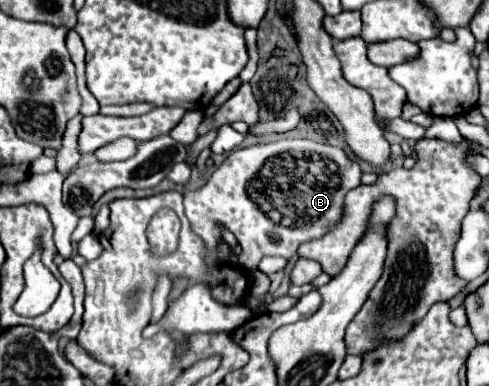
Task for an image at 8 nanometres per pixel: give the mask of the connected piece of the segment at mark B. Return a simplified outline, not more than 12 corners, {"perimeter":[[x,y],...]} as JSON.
{"perimeter":[[278,140],[228,154],[186,218],[224,226],[242,266],[288,260],[342,220],[360,164]]}

